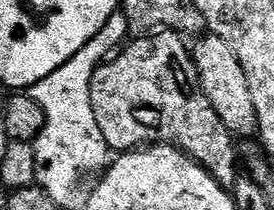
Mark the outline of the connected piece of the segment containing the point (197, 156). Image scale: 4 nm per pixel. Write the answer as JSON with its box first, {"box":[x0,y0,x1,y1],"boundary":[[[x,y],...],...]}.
{"box":[91,30,238,188],"boundary":[[[158,30],[134,37],[120,53],[102,62],[91,80],[91,109],[95,111],[99,132],[103,132],[103,140],[107,140],[110,151],[128,152],[146,144],[176,146],[181,153],[196,160],[219,185],[231,188],[237,183],[238,143],[227,124],[219,120],[215,108],[211,108],[211,100],[207,100],[201,91],[199,72],[193,63],[193,55],[186,39],[174,34],[172,30]]]}

